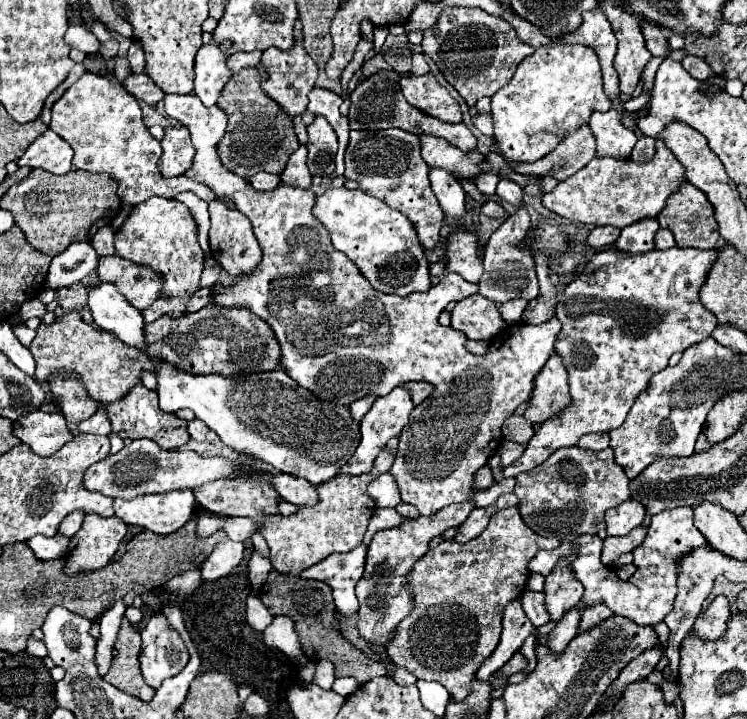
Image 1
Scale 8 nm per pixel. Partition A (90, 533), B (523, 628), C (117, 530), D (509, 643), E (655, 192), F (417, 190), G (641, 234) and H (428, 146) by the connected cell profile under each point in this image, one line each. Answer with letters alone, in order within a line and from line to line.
A C
B D
E
F
G
H

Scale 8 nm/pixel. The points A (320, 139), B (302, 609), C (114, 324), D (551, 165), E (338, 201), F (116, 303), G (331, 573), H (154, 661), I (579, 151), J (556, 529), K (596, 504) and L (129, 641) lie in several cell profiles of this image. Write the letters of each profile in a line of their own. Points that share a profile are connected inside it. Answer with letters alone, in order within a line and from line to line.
A
B
C F
D I
E
G
H
J K
L

